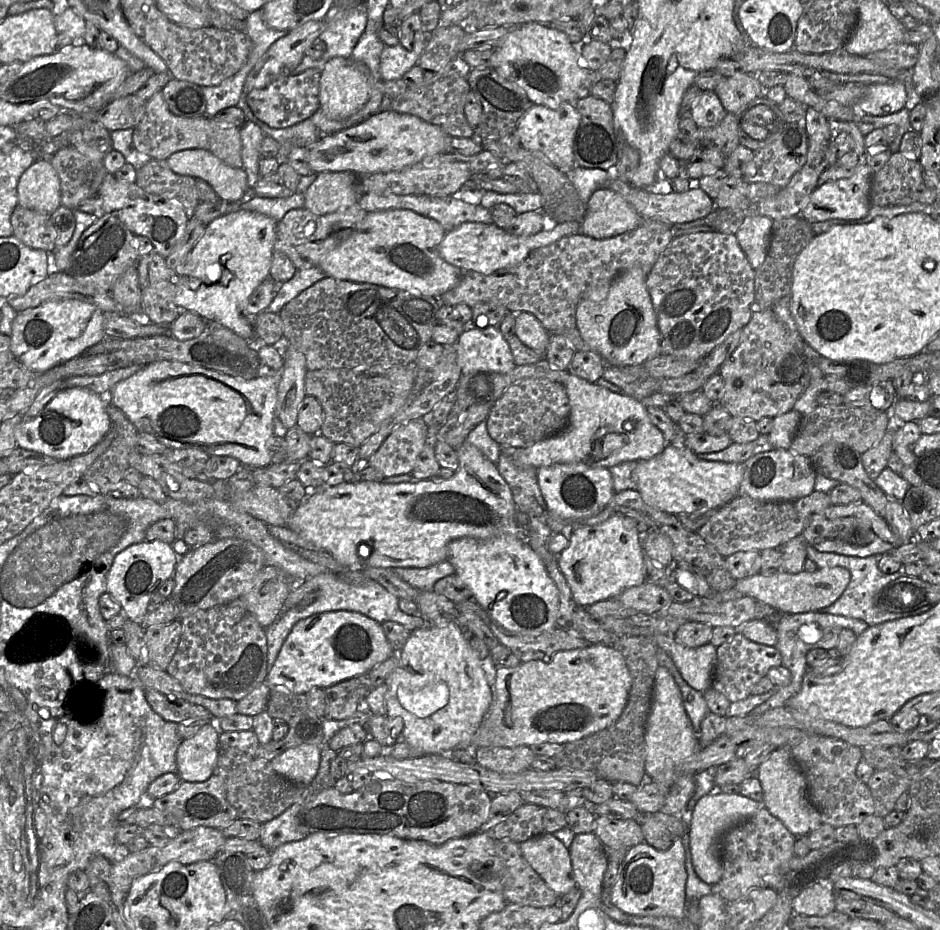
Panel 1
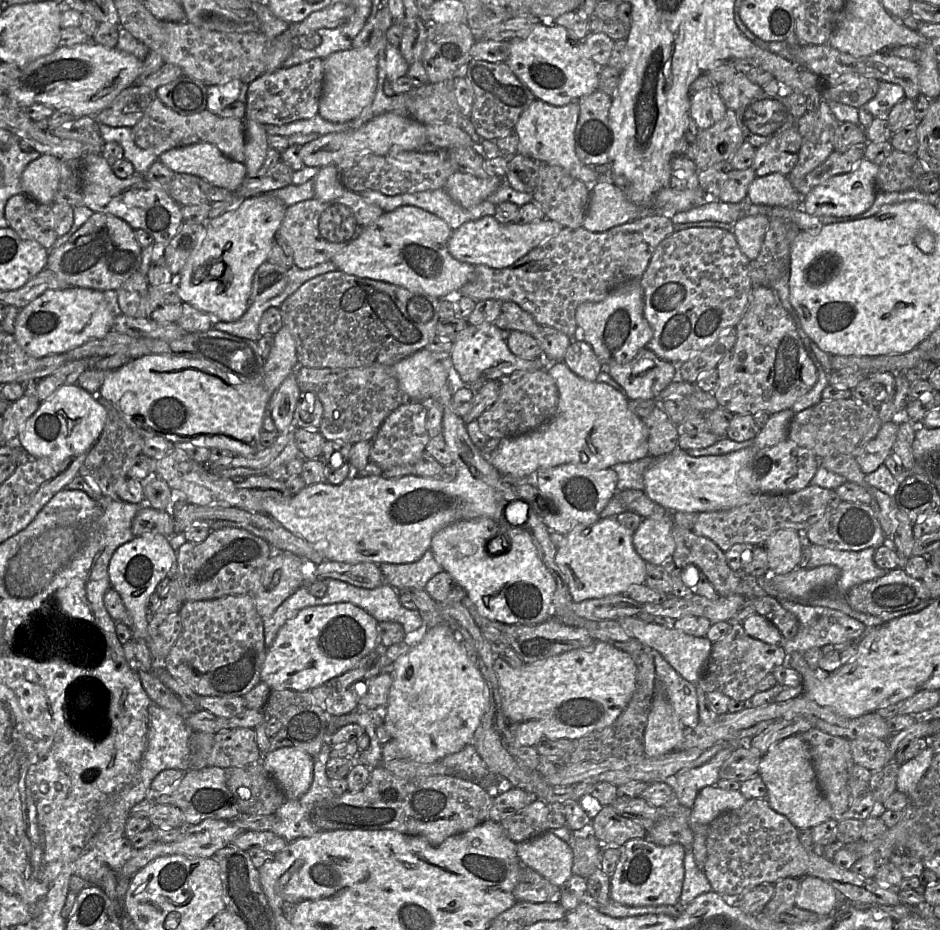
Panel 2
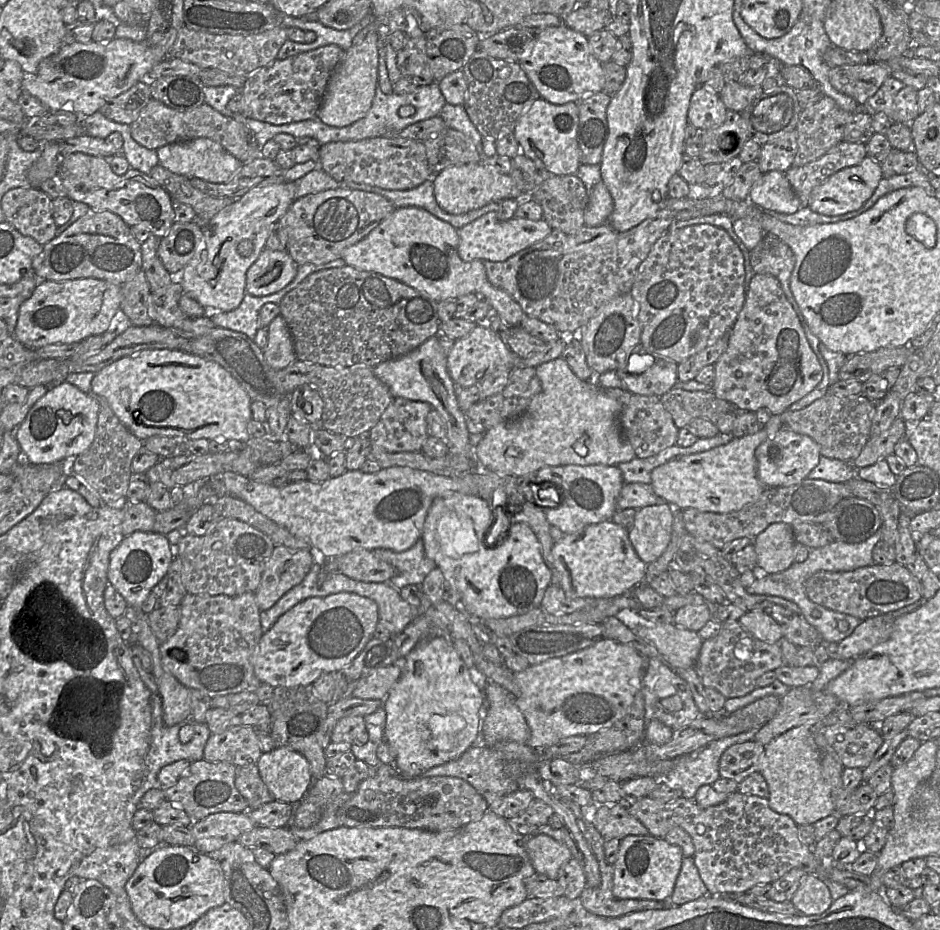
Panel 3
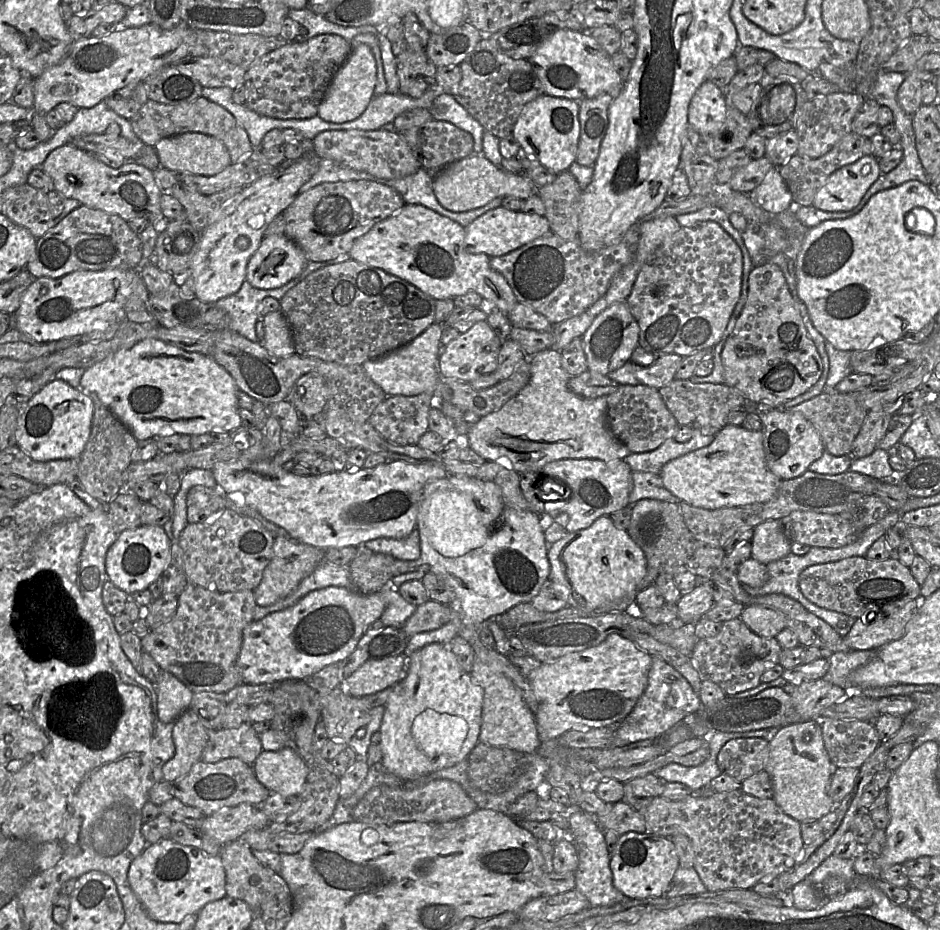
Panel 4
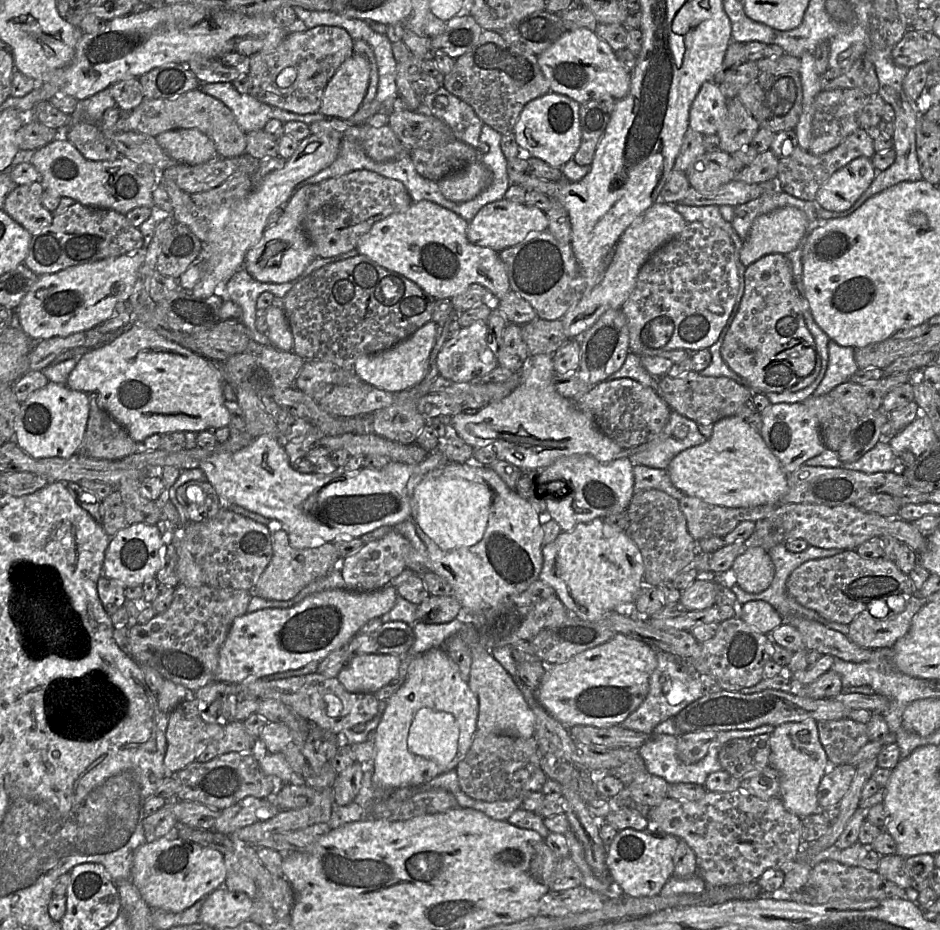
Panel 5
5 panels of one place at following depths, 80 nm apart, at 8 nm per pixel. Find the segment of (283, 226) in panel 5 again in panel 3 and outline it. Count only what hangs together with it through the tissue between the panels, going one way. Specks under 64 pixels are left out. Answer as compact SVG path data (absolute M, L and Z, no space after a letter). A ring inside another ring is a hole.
M264 248L246 274L246 291L267 296L285 288L296 276L298 265L287 250Z

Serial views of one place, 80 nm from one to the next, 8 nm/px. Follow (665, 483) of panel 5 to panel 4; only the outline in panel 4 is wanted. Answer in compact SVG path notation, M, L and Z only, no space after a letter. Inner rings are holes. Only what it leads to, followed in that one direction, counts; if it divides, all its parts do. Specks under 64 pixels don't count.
M632 472L633 488L629 494L629 506L639 500L655 499L662 502L680 503L680 499L667 490L659 474L650 472Z

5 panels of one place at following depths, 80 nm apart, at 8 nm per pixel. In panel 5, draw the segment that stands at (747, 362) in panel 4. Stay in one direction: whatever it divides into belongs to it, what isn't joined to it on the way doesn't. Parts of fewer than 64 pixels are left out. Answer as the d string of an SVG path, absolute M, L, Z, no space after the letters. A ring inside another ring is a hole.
M768 254L746 267L744 294L724 338L721 356L754 393L797 392L818 376L821 357L795 295L791 264L786 255Z

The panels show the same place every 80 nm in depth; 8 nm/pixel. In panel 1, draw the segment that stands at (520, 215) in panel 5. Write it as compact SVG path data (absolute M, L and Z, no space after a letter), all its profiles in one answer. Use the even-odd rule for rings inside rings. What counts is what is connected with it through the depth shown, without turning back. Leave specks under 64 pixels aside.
M466 222L445 234L438 251L443 260L464 272L475 271L483 275L491 275L522 262L539 248L580 232L581 223L579 222L557 223L551 229L543 229L530 236L515 236L494 223Z

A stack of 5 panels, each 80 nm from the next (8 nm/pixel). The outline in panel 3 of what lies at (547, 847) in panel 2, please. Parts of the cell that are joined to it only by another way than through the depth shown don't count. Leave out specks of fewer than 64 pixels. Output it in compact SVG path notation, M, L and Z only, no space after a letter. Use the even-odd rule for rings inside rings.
M545 834L526 838L525 847L534 870L552 879L558 879L561 867L573 857L563 842Z

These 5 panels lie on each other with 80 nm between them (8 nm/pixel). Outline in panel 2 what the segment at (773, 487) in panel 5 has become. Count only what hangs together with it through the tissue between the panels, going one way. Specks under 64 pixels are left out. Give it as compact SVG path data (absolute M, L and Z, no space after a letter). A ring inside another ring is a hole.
M786 409L773 413L749 446L724 455L694 457L676 448L655 459L644 473L644 492L656 504L670 512L710 512L734 508L749 501L755 493L751 488L751 466L755 454L788 437L788 427L795 413Z

